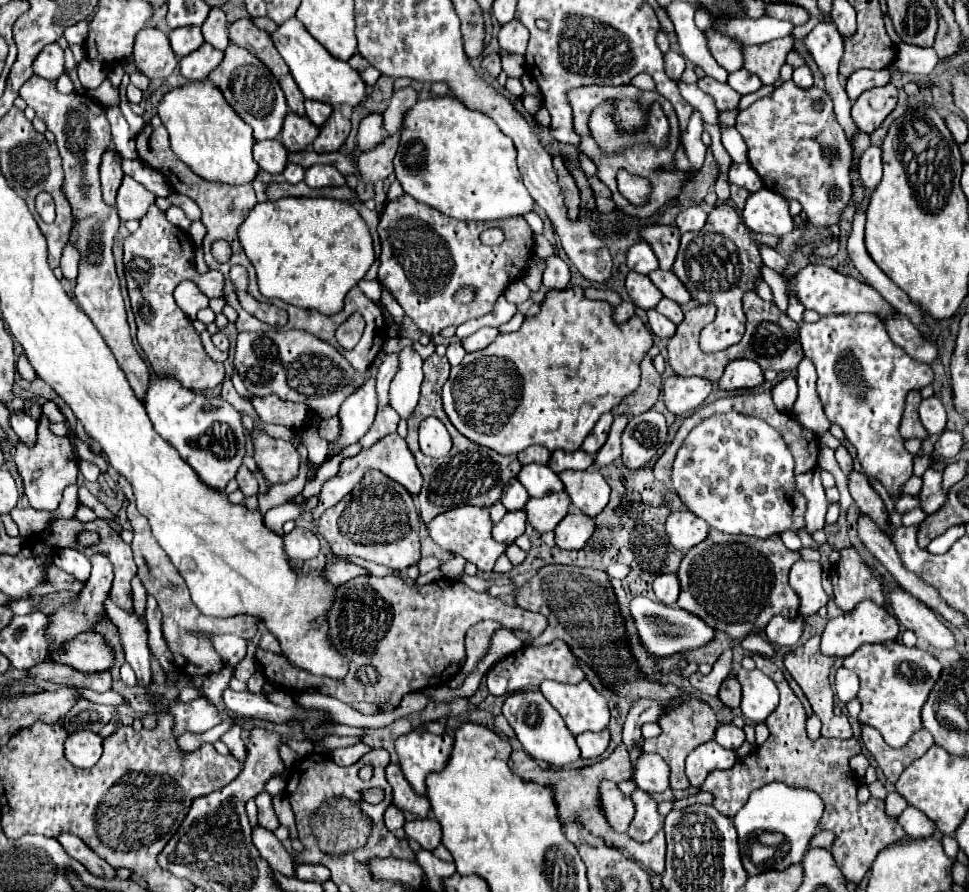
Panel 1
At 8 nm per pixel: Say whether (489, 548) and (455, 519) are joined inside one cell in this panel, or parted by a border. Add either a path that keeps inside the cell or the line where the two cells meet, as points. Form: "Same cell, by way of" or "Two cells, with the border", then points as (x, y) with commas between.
Same cell, by way of (473, 530)

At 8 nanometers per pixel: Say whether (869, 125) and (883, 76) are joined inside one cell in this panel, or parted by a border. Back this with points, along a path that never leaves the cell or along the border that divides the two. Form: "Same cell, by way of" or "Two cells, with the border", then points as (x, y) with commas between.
Two cells, with the border (853, 103), (864, 92), (870, 90), (870, 88), (885, 86), (886, 84), (890, 83)

